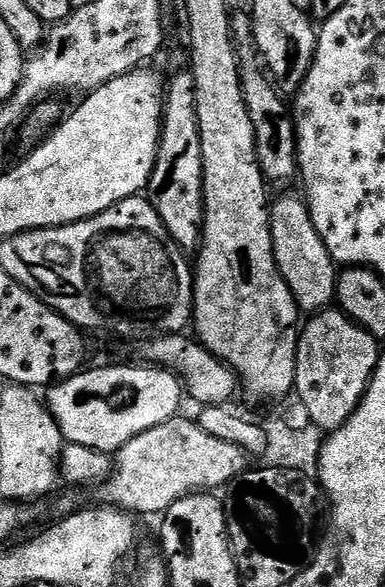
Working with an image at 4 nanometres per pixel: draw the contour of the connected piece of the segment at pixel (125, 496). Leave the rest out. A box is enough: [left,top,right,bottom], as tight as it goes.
[104,415,248,515]

